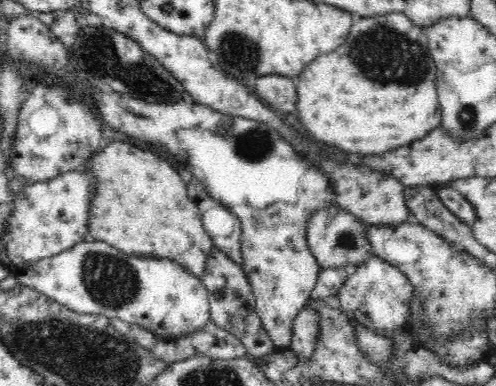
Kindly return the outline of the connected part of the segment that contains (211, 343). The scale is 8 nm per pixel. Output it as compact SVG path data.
M111 319L111 324L120 334L125 336L134 335L137 342L142 342L147 351L153 353L157 359L165 361L168 365L175 362L182 362L184 359L194 358L195 356L205 356L213 360L232 360L248 356L245 346L239 337L217 327L212 321L205 324L200 330L195 330L186 336L179 338L161 338L149 330L135 331L134 327L121 319Z

